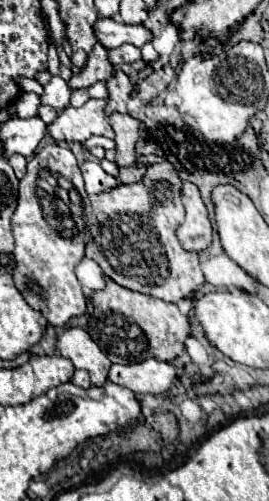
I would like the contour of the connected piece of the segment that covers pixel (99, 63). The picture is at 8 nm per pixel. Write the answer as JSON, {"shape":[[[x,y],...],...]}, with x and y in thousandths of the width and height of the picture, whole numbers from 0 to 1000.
{"shape":[[[361,86],[361,90],[346,94],[346,102],[331,106],[331,122],[323,122],[323,130],[301,138],[301,146],[264,154],[264,162],[257,162],[264,178],[338,174],[338,170],[353,170],[361,162],[405,158],[405,154],[420,150],[420,138],[428,138],[428,134],[405,126],[398,106],[405,106],[405,102],[398,102],[375,86]]]}

